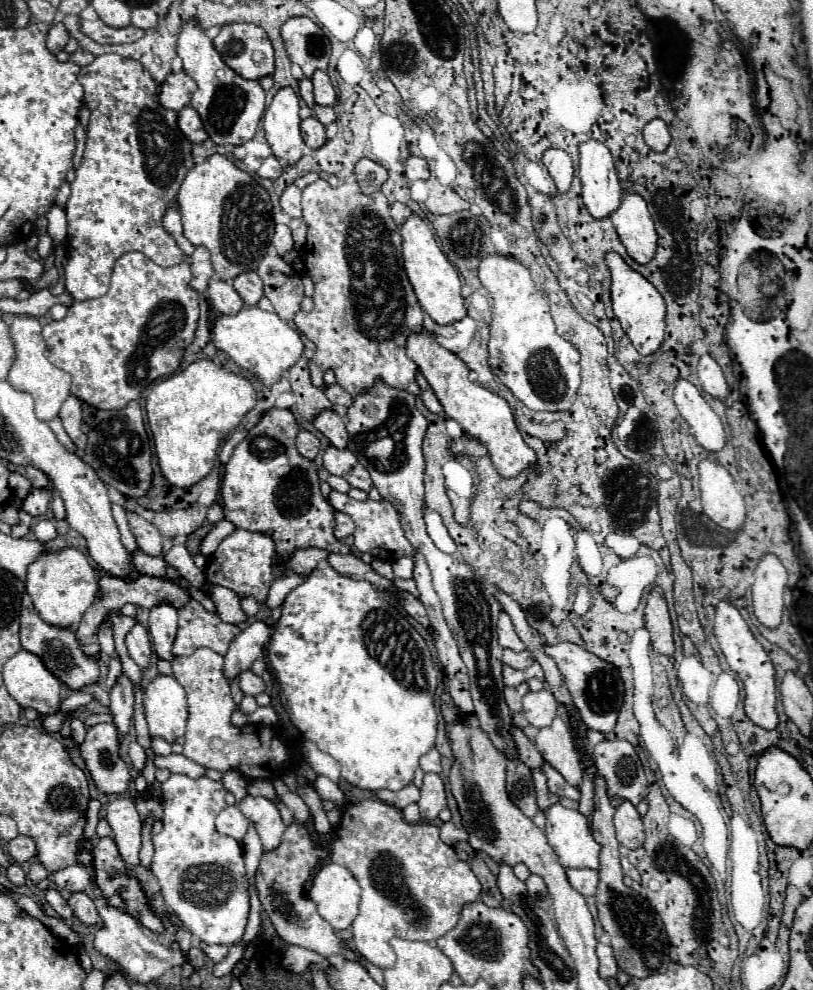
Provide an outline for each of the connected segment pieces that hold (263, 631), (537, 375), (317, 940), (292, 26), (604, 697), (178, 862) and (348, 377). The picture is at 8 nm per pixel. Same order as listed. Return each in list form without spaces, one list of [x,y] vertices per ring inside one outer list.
[[[257,620],[241,634],[237,634],[225,656],[225,676],[233,680],[241,672],[249,670],[253,660],[263,656],[263,648],[271,640],[273,632],[275,632],[275,626],[263,620]]]
[[[491,254],[479,264],[479,280],[493,298],[489,340],[489,366],[493,374],[531,410],[569,410],[581,386],[579,352],[555,332],[549,302],[535,288],[529,270],[515,258]]]
[[[291,824],[287,826],[281,846],[273,852],[265,852],[257,870],[257,892],[259,892],[259,900],[265,908],[265,912],[269,914],[277,934],[295,946],[301,948],[309,948],[313,952],[319,952],[321,956],[329,958],[333,954],[341,954],[341,942],[335,936],[333,928],[317,914],[315,902],[311,902],[311,898],[307,896],[307,882],[313,874],[313,868],[317,866],[317,862],[321,858],[325,858],[327,852],[321,850],[309,836],[307,828],[301,824]]]
[[[289,18],[281,28],[281,38],[291,62],[301,66],[305,78],[311,78],[315,70],[327,70],[331,44],[311,18]]]
[[[559,642],[553,646],[545,644],[543,648],[557,662],[557,668],[563,674],[563,682],[573,696],[573,702],[579,710],[581,720],[591,730],[599,730],[603,734],[611,732],[615,728],[617,714],[619,714],[619,708],[623,704],[623,682],[621,682],[619,670],[613,664],[601,660],[599,656],[587,652],[585,648],[581,648],[573,642]]]
[[[171,774],[169,780],[161,784],[161,806],[163,806],[163,830],[153,836],[155,856],[151,864],[151,872],[159,880],[161,894],[171,906],[171,910],[179,916],[183,926],[199,940],[207,944],[225,944],[233,946],[241,942],[247,916],[249,916],[249,892],[247,892],[247,876],[243,864],[243,848],[237,840],[223,836],[215,830],[217,814],[227,806],[225,804],[225,786],[207,776],[189,778],[185,774]]]
[[[319,178],[317,182],[303,188],[301,202],[303,222],[307,224],[307,242],[301,248],[301,260],[315,284],[315,306],[311,312],[297,312],[295,326],[317,346],[315,356],[309,364],[313,384],[323,386],[323,374],[327,370],[333,370],[337,374],[337,384],[351,396],[373,388],[377,380],[391,388],[407,390],[407,386],[415,380],[417,364],[405,356],[405,342],[411,332],[423,330],[425,312],[419,306],[413,286],[405,274],[401,234],[389,214],[389,202],[385,194],[361,194],[357,182],[343,182],[341,186],[331,188],[327,180]]]

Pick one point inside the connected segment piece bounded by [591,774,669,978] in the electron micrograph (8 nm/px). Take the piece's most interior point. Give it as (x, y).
(640, 942)

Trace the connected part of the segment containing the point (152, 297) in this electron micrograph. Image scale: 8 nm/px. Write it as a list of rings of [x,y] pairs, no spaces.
[[[127,252],[113,266],[111,288],[105,296],[73,302],[63,320],[49,322],[43,328],[47,358],[71,374],[71,394],[93,408],[119,410],[127,402],[137,400],[153,380],[173,374],[181,364],[183,350],[193,342],[199,320],[199,294],[189,288],[189,280],[191,270],[187,262],[163,268],[141,252]]]

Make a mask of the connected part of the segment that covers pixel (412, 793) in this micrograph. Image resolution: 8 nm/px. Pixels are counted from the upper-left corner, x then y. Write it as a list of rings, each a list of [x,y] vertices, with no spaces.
[[[409,784],[409,786],[405,786],[405,788],[397,790],[397,792],[391,792],[391,790],[379,790],[377,796],[379,796],[383,802],[387,802],[387,804],[399,808],[399,810],[403,810],[407,804],[413,804],[413,802],[419,800],[421,790],[419,790],[415,784]]]

